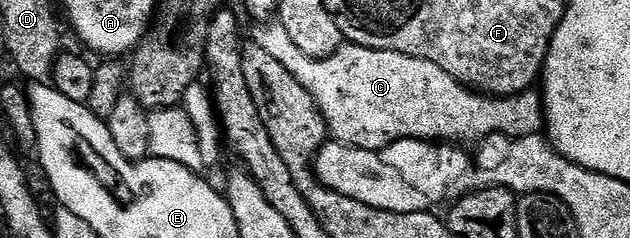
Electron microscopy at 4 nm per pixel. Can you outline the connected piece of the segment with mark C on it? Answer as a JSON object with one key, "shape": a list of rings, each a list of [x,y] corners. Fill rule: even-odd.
{"shape":[[[270,20],[263,30],[258,30],[252,39],[253,45],[264,48],[268,56],[280,60],[292,76],[316,100],[319,112],[324,116],[329,137],[365,150],[384,150],[405,138],[437,140],[451,144],[478,142],[489,134],[507,134],[507,139],[523,138],[539,133],[544,126],[544,98],[541,93],[527,92],[509,96],[487,96],[477,90],[468,90],[448,72],[436,68],[428,60],[404,56],[400,52],[384,52],[353,44],[343,44],[330,58],[309,58],[292,44],[292,36],[282,26],[281,21]]]}

